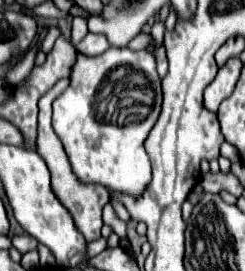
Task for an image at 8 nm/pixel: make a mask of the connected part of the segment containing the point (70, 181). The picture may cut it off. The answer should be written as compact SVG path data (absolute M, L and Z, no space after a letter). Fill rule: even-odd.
M58 80L54 84L54 88L50 88L42 98L40 98L40 116L38 116L38 140L36 140L36 150L38 154L46 160L50 174L52 174L52 190L56 194L56 198L66 206L66 210L72 214L76 228L82 232L87 242L98 240L101 237L102 224L102 208L106 202L110 202L110 194L106 188L102 188L102 184L82 184L78 180L78 176L74 176L68 156L62 148L62 142L58 140L54 128L52 128L52 102L56 96L60 96L64 92L64 88L68 86L68 80Z

